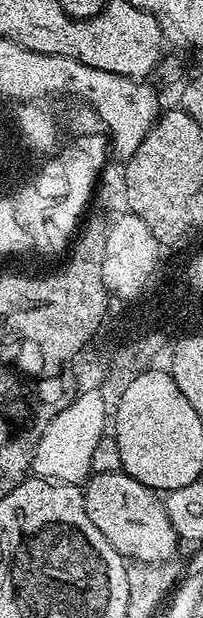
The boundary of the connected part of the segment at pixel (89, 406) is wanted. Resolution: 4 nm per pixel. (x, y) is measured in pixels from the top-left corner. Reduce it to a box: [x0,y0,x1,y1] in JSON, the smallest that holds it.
[32,390,110,485]

